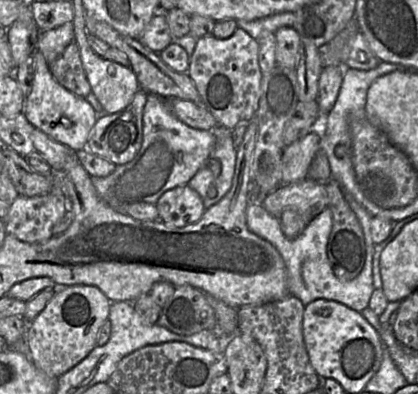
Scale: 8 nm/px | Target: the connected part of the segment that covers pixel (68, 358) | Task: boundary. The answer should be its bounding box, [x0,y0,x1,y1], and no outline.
[25,285,111,378]

